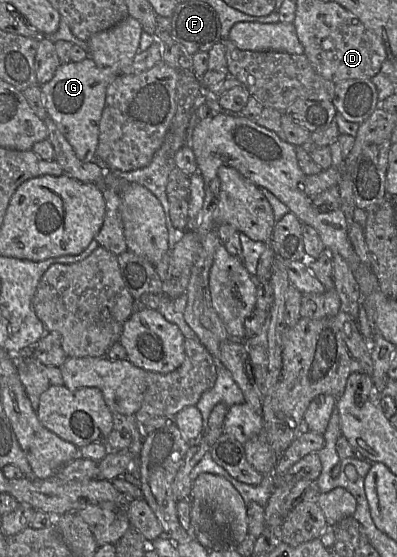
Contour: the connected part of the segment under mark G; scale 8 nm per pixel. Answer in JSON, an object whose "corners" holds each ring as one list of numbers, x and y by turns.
{"corners":[[154,43,147,50,138,51,131,61,120,61,108,67,98,66,91,57,79,62,62,63,54,77,40,85,49,117,72,146,79,160,93,162,96,156,99,125,109,84,118,76,146,71,161,61,163,60,159,44]]}

